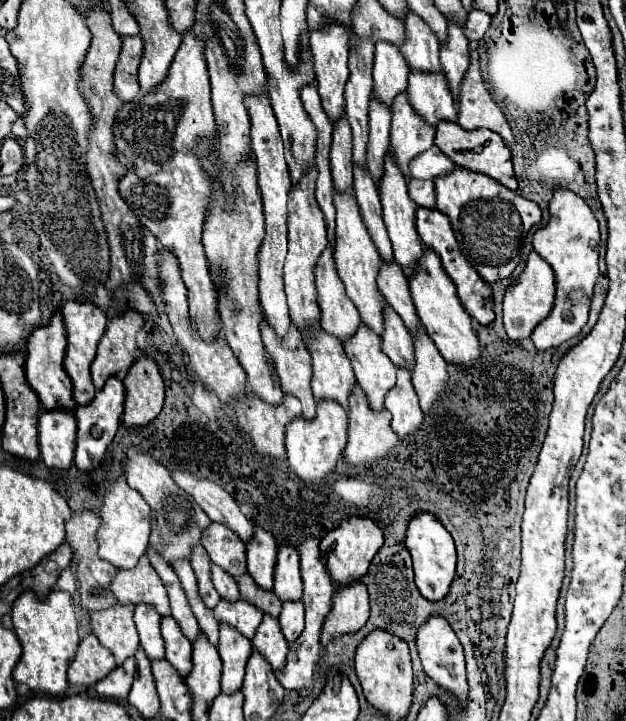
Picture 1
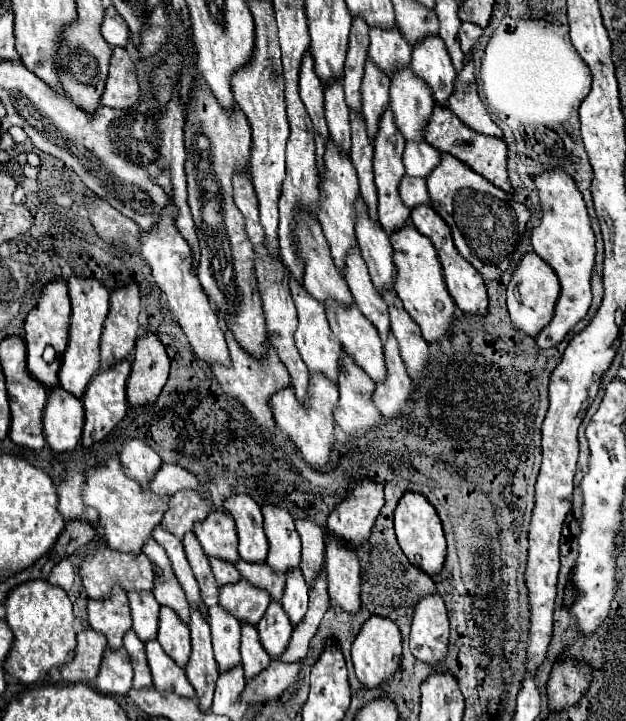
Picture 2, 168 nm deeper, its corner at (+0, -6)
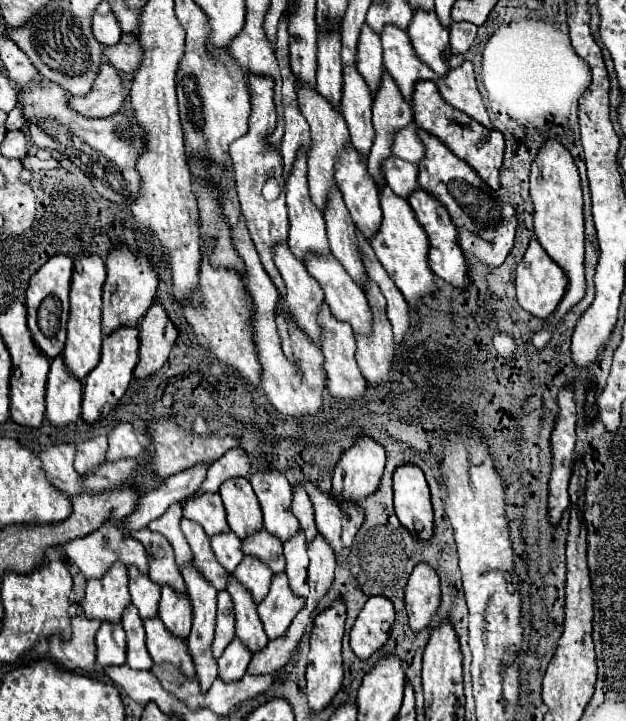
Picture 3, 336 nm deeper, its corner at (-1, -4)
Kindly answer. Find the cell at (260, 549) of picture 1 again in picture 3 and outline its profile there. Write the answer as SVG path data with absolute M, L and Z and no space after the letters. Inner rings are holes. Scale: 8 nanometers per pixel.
M231 478L219 490L223 504L227 508L227 522L231 530L241 538L249 538L251 534L263 528L261 522L261 506L253 494L253 488L247 478Z

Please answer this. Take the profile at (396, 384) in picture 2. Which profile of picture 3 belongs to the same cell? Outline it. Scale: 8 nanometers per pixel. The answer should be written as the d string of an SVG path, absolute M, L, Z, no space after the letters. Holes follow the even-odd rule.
M369 280L369 290L367 290L367 300L375 318L375 330L371 338L357 338L357 362L359 368L363 370L363 376L367 378L369 384L381 384L383 380L389 378L393 370L393 354L395 354L395 344L393 344L393 330L391 322L387 318L387 304L381 294L381 290L375 286L375 282Z

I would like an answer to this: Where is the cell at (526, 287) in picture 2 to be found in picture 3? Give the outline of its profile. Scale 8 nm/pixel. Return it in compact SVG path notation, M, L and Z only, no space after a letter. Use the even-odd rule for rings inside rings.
M531 238L529 242L529 248L523 256L523 260L517 264L517 270L515 270L515 288L517 288L517 300L519 300L519 306L533 314L535 318L549 318L557 304L561 302L563 294L565 294L565 288L567 288L567 276L565 272L547 256L547 252L541 248L541 244Z

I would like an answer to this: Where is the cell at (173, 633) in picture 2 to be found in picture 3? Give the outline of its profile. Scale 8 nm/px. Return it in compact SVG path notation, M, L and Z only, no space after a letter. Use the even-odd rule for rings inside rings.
M161 588L161 600L159 600L159 618L165 624L165 628L185 640L191 630L191 602L187 596L179 598L171 588Z

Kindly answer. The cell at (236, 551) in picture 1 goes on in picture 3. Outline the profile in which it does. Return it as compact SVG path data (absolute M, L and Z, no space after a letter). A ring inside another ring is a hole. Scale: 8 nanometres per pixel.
M205 494L203 498L189 498L183 506L183 516L201 524L207 536L229 532L219 494Z

